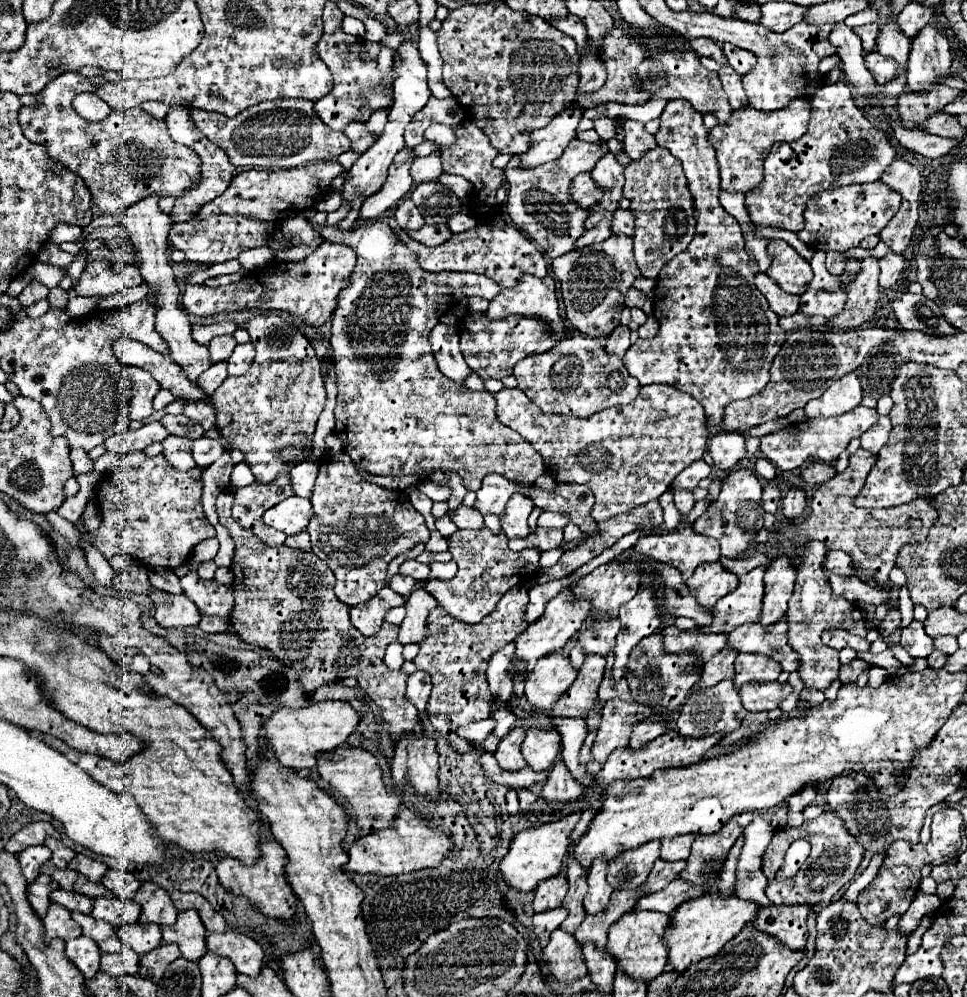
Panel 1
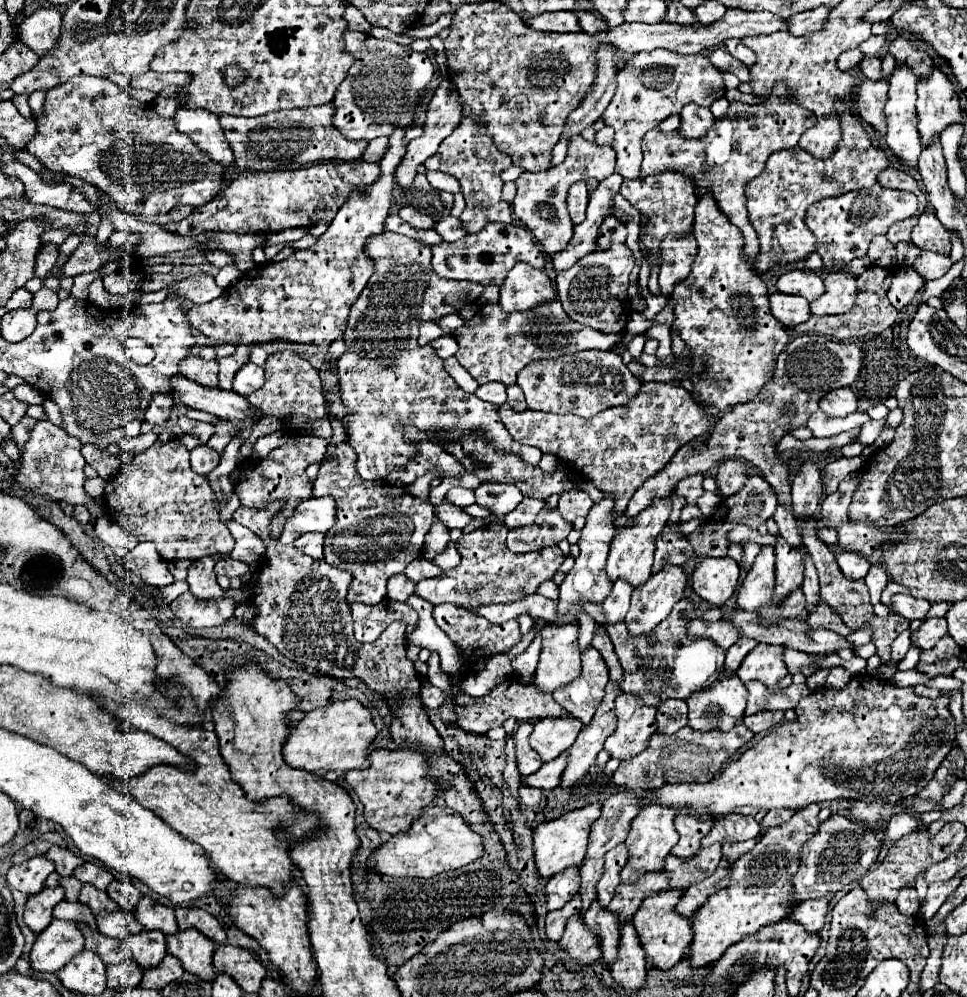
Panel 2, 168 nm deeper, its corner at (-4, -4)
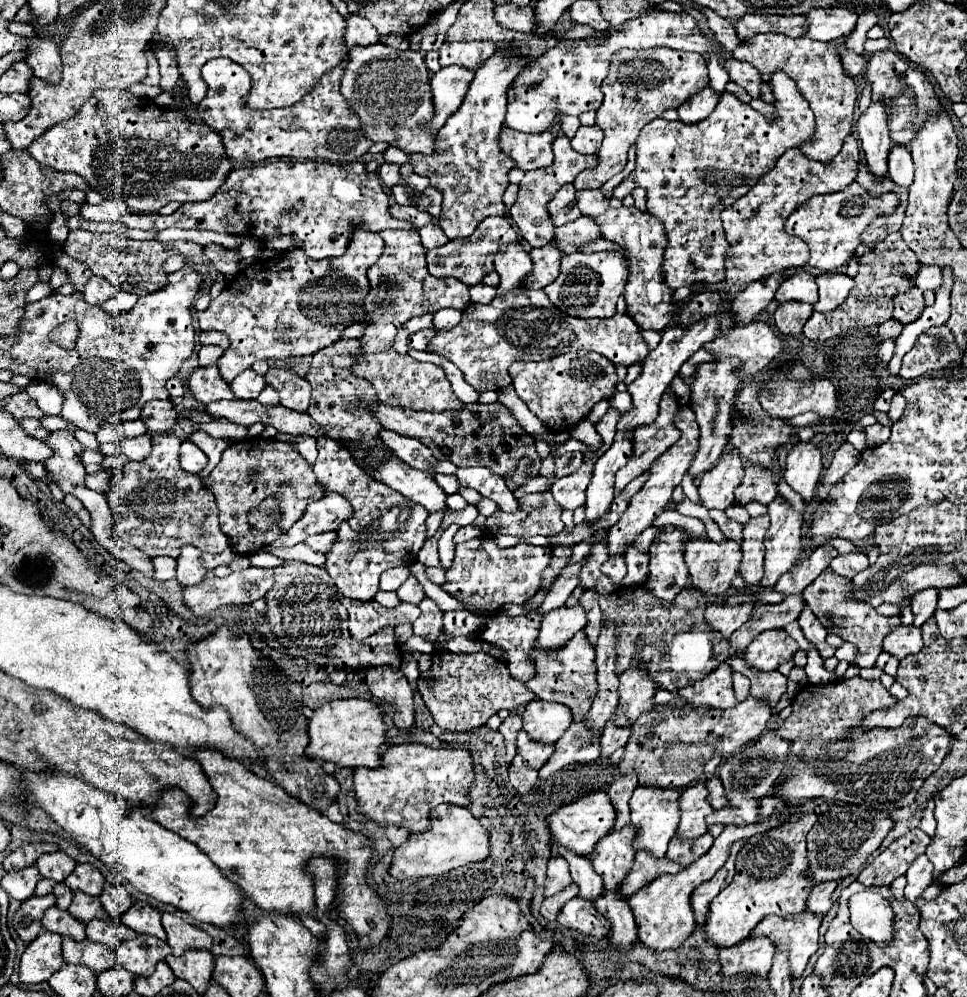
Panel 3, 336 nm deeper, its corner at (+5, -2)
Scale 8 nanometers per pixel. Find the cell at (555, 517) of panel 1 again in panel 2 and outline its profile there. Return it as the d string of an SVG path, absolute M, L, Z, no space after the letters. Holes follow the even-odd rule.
M581 487L571 489L571 493L561 493L559 497L559 513L571 523L577 517L585 517L591 507L593 507L593 501Z

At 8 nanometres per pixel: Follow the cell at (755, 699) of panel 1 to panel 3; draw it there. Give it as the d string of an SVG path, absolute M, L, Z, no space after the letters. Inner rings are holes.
M732 673L732 679L738 701L746 701L750 697L750 679L746 679L742 673Z

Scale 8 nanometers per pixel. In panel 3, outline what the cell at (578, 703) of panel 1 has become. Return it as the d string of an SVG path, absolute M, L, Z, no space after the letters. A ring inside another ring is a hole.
M578 631L570 643L562 651L556 651L554 655L538 655L538 651L532 649L532 655L536 659L536 677L526 683L530 691L538 695L538 699L544 701L556 701L566 707L570 707L574 721L582 721L586 711L590 709L590 703L596 697L596 665L594 665L594 647L586 639L584 631Z

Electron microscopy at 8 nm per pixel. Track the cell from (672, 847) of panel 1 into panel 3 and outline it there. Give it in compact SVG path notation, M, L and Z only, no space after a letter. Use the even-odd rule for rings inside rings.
M704 783L690 785L680 795L680 823L676 837L680 839L698 839L708 831L704 817L714 811L708 803L708 791Z

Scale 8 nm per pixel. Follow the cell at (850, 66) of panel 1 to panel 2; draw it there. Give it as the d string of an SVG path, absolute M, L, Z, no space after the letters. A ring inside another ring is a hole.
M861 77L855 107L859 117L875 129L879 139L883 139L887 133L887 119L883 113L883 105L887 103L887 93L889 93L887 81L869 81Z

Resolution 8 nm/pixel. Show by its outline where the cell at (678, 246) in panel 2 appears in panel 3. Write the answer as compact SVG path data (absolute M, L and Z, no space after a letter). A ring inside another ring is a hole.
M774 71L770 75L770 85L774 91L774 111L776 117L768 119L748 103L739 101L734 95L720 95L720 103L716 111L704 119L702 123L685 124L679 120L668 121L656 118L642 127L636 141L636 169L624 177L624 181L614 189L614 197L624 199L636 187L644 187L648 191L648 213L658 217L666 229L668 245L664 247L664 283L670 289L680 289L694 281L718 283L724 279L724 263L726 251L730 243L726 239L724 227L720 223L720 213L724 207L732 205L738 197L742 197L750 187L758 181L762 173L774 167L778 157L790 149L798 147L802 141L810 139L814 133L814 115L808 107L808 101L796 91L796 83L784 75L782 71Z

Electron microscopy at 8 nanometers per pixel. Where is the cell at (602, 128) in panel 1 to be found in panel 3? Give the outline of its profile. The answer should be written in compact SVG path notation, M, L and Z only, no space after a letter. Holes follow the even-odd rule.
M598 125L594 127L580 127L574 135L574 149L578 153L596 153L602 143L602 129Z

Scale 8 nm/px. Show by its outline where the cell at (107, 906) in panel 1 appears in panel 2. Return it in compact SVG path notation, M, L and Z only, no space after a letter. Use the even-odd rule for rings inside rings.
M103 911L97 915L97 929L99 933L111 937L111 939L117 939L117 941L123 941L127 935L131 933L141 933L141 925L139 921L135 921L135 917L127 911Z

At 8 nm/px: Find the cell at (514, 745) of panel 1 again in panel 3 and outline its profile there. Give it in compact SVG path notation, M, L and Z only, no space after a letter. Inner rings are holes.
M518 731L518 739L516 739L516 747L518 747L518 755L524 759L526 767L532 769L540 769L552 755L554 745L544 745L544 743L534 743L526 731Z

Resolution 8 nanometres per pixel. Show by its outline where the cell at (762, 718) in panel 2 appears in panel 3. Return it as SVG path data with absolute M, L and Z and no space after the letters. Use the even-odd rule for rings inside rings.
M734 655L730 661L732 671L738 671L742 675L746 675L752 683L752 697L756 699L764 699L768 703L768 707L772 711L776 711L776 705L780 701L780 697L786 693L786 685L788 685L788 677L780 671L772 671L772 673L762 673L758 669L752 669L750 665L744 663L742 657Z

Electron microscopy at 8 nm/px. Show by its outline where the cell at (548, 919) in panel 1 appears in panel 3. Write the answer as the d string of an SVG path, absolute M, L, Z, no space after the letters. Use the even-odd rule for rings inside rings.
M570 885L570 887L566 887L564 891L560 891L558 895L550 897L550 899L544 899L544 903L542 903L542 907L540 907L540 915L542 915L546 921L556 921L556 917L558 917L558 913L560 913L560 909L564 907L564 903L570 901L572 897L576 897L576 895L578 895L578 887L576 887L576 885Z

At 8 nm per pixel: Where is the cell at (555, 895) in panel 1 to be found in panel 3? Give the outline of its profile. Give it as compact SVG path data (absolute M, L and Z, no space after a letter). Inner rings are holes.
M556 855L548 861L548 875L546 875L546 883L544 883L544 897L552 897L560 891L566 889L566 885L574 883L570 877L570 871L566 867L566 859Z

